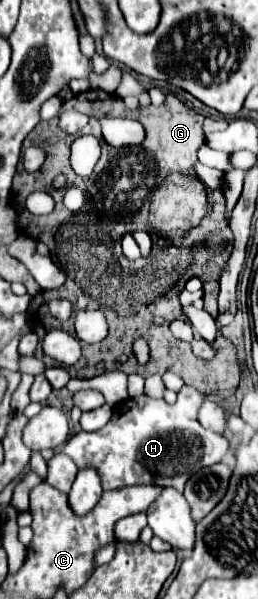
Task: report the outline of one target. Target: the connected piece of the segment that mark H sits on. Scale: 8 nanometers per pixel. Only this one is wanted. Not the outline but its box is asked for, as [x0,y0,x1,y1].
[63,387,229,491]

